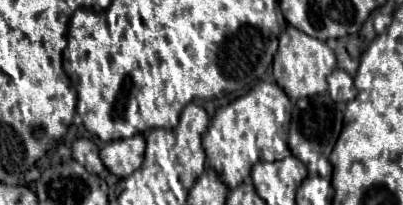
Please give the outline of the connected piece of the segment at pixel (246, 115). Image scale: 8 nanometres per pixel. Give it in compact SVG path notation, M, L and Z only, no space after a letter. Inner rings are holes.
M262 81L246 95L238 97L226 107L220 107L202 137L202 145L212 169L220 173L220 179L232 189L250 175L256 161L277 161L291 155L287 145L290 127L290 97L278 83Z

